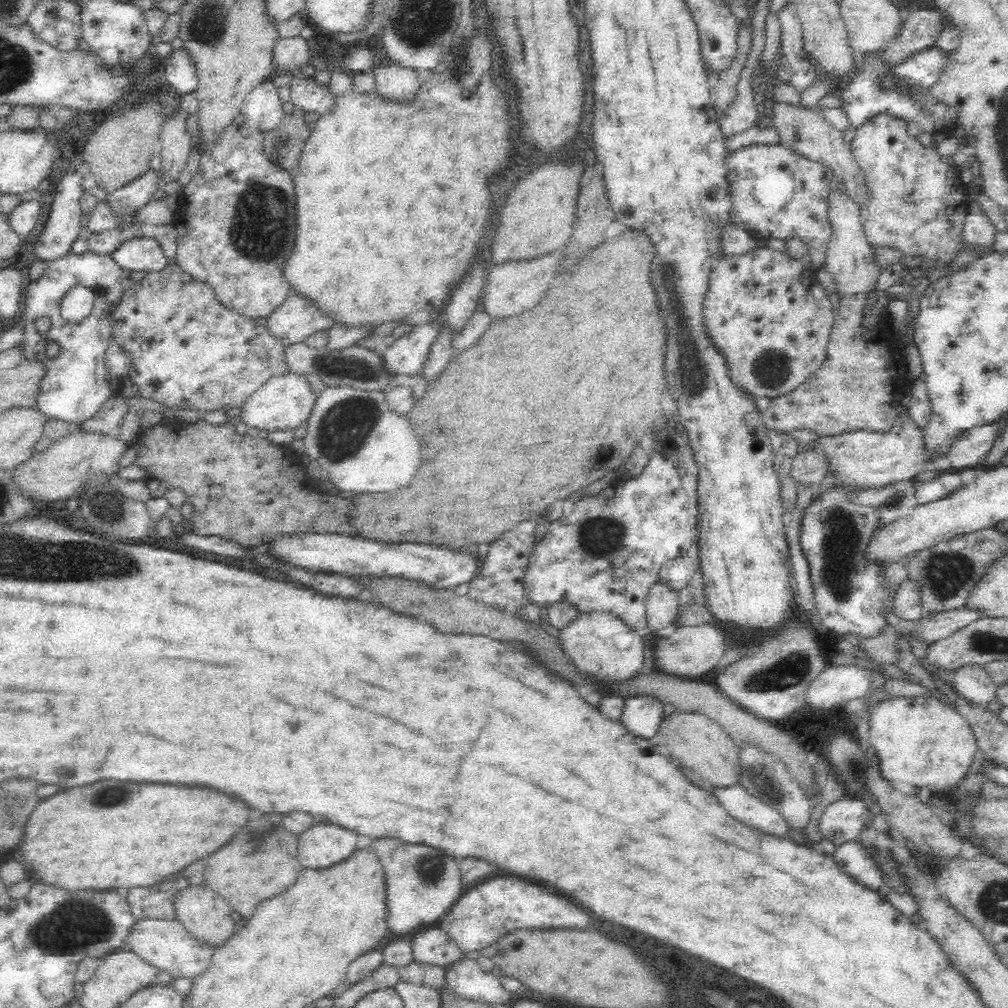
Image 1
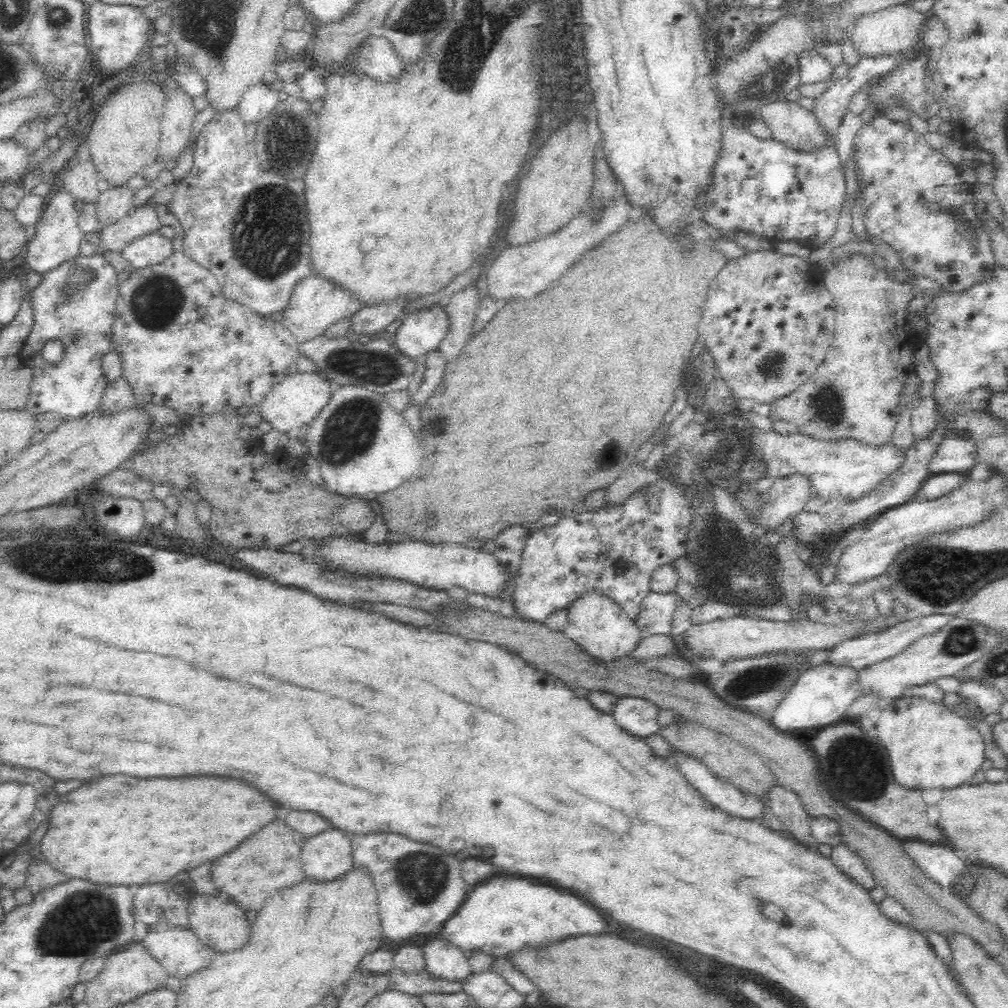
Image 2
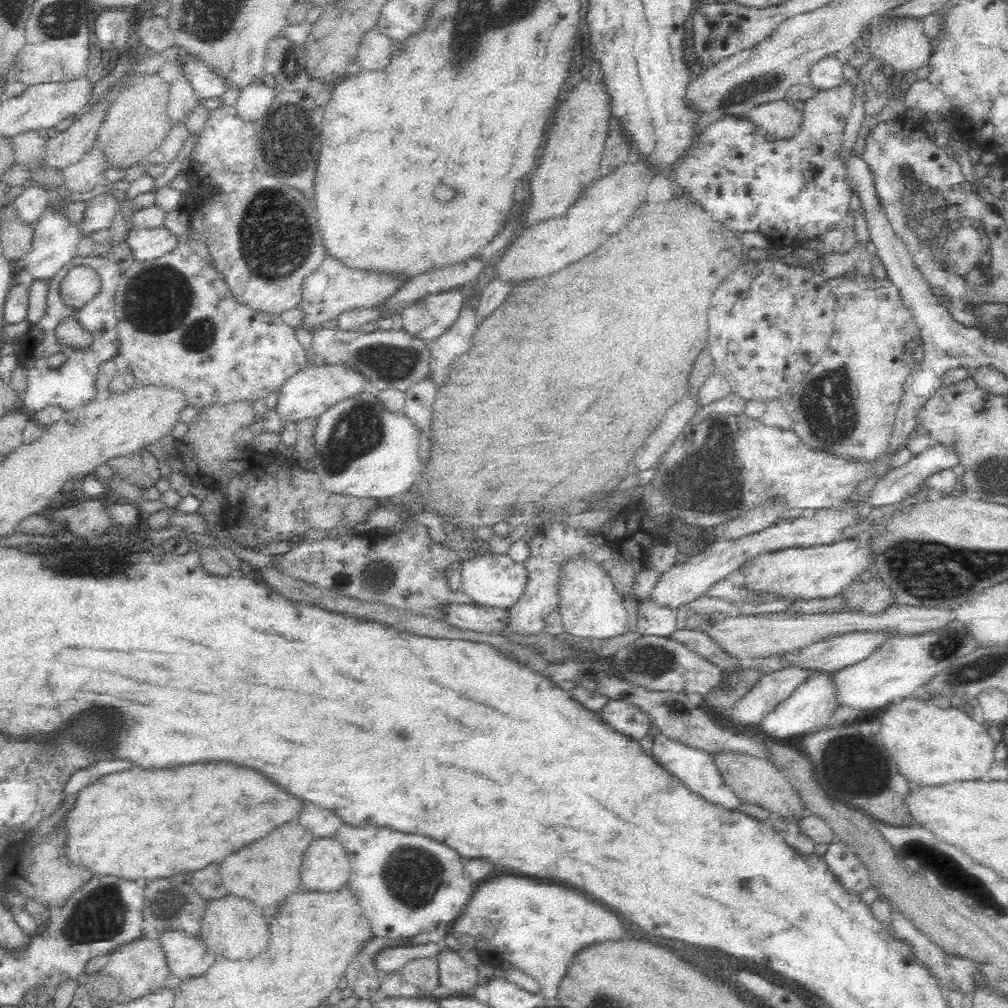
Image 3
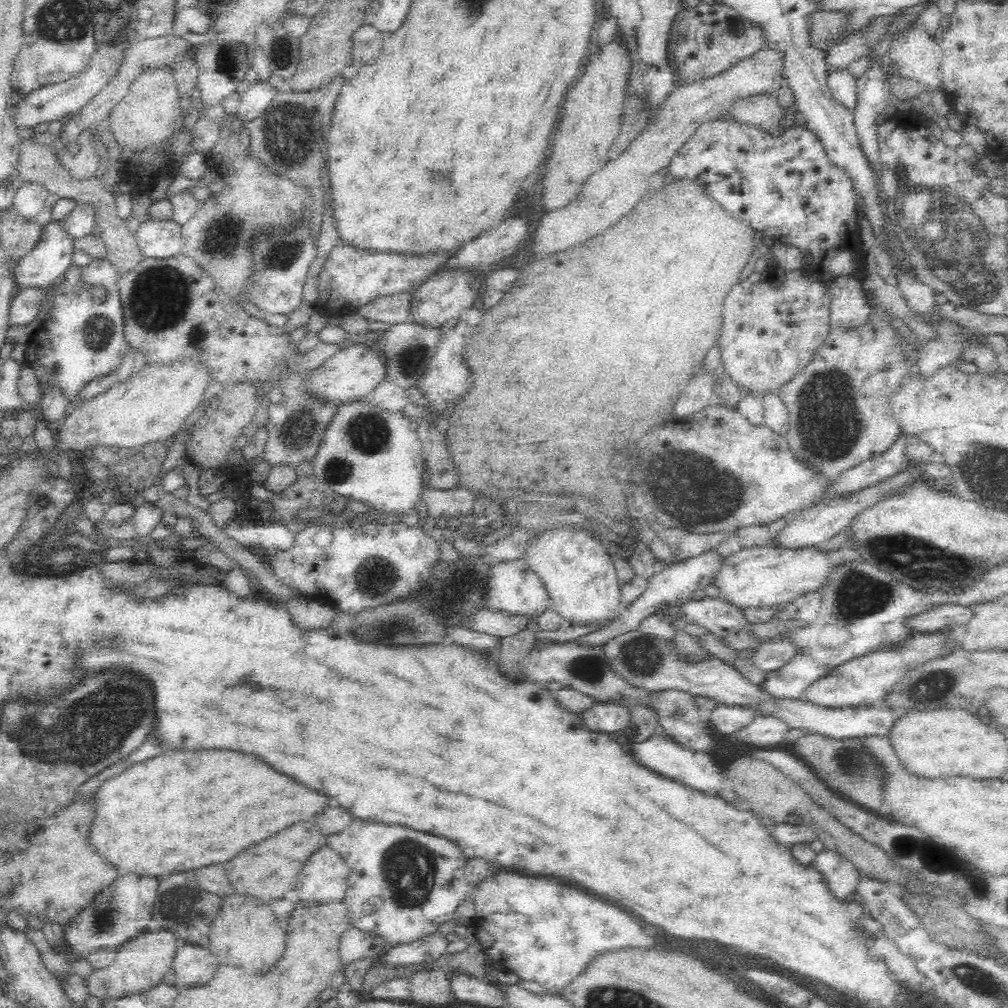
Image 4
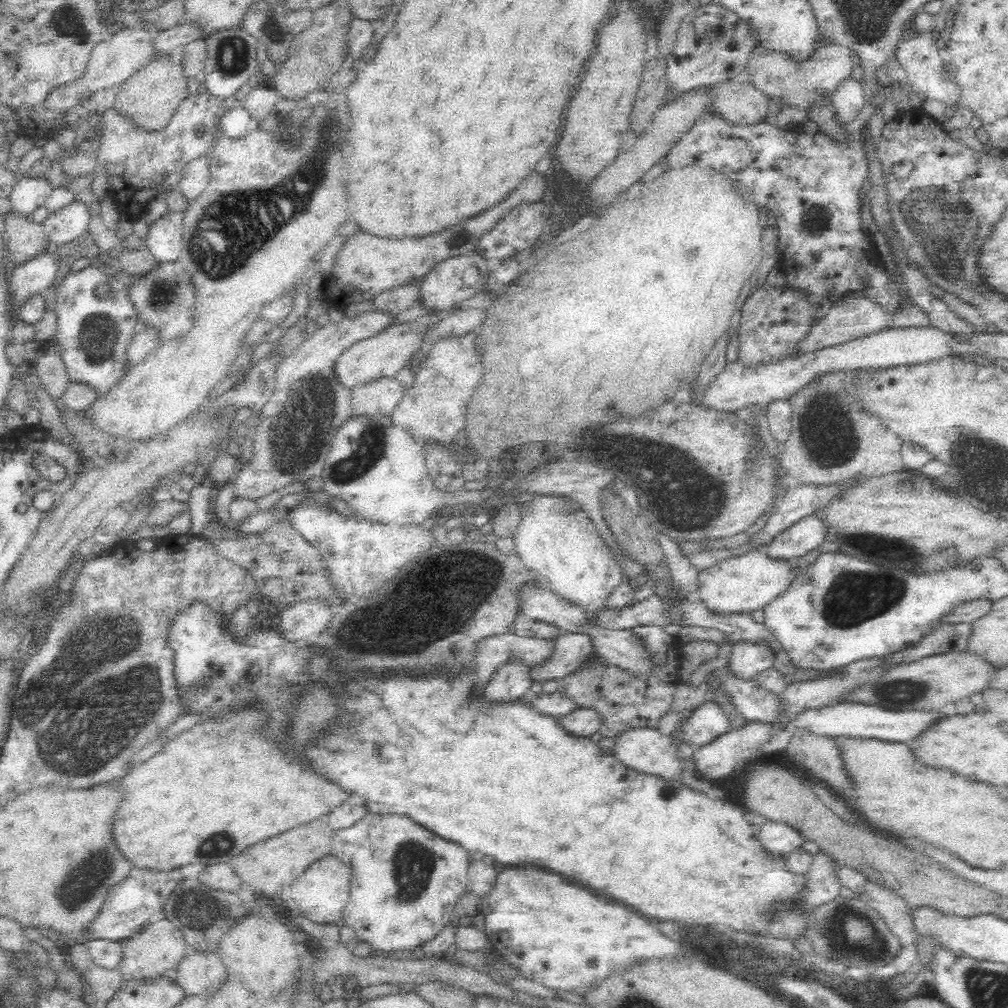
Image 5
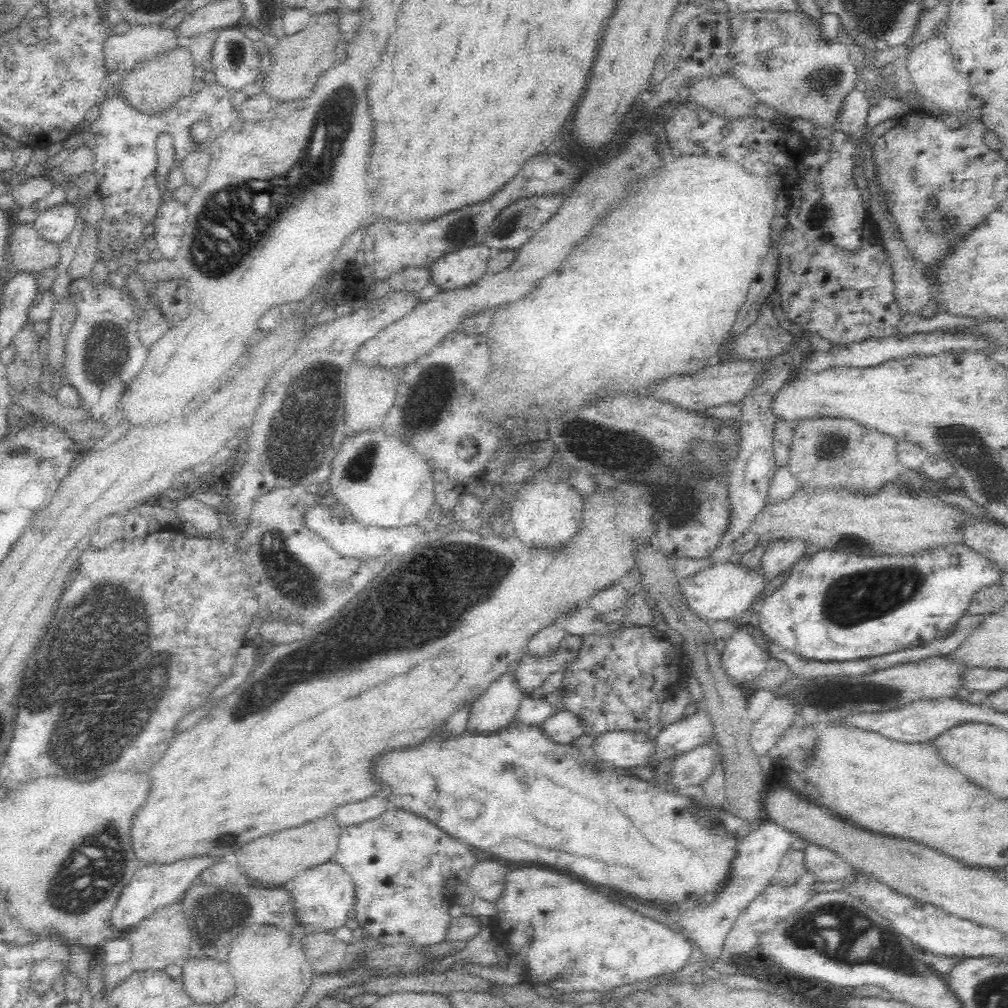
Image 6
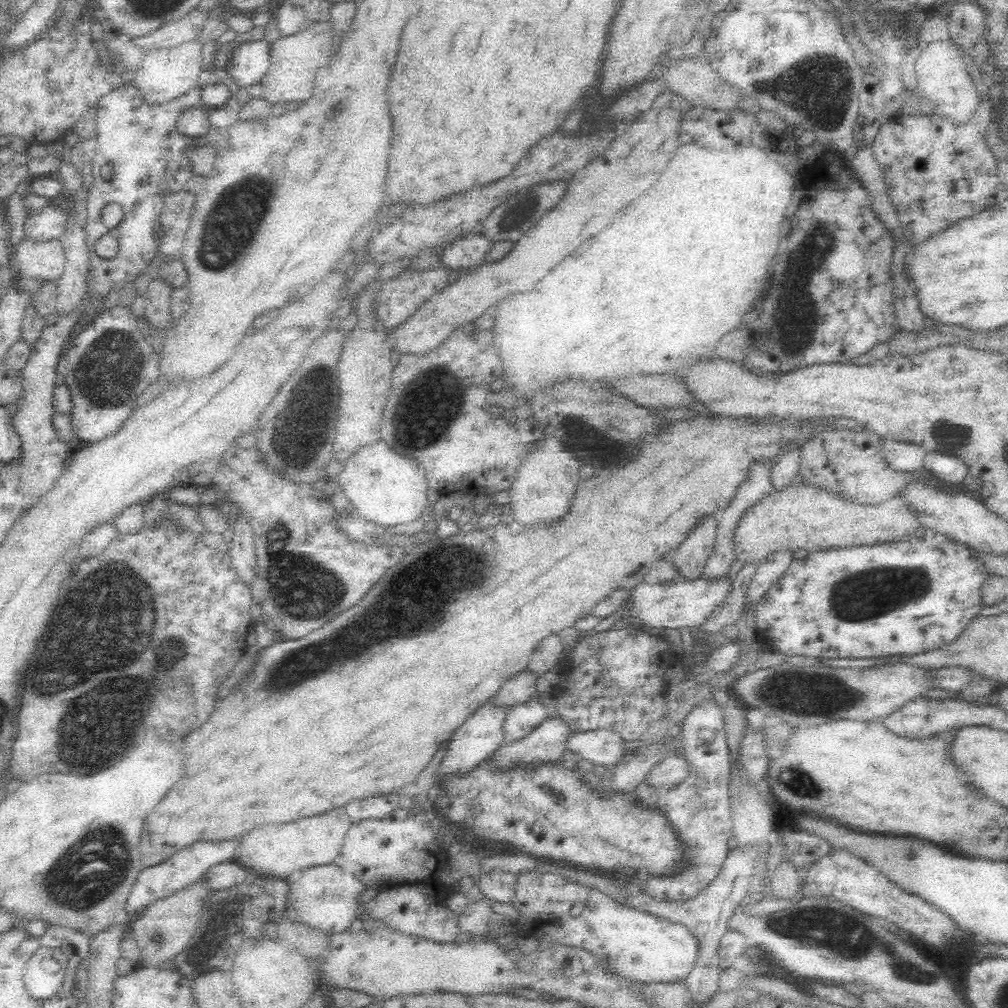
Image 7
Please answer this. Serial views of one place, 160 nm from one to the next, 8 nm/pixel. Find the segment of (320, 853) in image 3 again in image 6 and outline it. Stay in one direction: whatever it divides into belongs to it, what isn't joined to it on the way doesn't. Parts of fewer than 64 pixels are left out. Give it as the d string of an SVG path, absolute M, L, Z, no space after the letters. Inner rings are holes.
M335 862L328 864L318 864L304 874L298 874L290 882L286 882L294 910L296 910L296 920L311 930L333 931L344 927L346 920L353 916L354 904L357 898L355 884L352 877Z

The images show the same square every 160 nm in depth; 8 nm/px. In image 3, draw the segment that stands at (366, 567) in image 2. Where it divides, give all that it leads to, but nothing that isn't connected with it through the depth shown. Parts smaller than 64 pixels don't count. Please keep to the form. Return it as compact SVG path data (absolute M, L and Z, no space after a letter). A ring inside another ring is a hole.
M482 554L462 564L463 580L461 589L476 605L485 607L512 608L522 598L528 582L528 569L525 563L510 559L507 554Z

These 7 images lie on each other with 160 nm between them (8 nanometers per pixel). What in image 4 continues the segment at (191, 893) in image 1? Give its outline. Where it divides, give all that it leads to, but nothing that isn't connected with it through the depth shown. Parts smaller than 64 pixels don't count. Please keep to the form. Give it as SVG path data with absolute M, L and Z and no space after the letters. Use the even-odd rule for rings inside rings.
M236 892L234 896L224 897L222 911L214 916L214 924L210 926L211 930L208 932L210 952L216 954L220 958L220 962L226 962L230 966L242 966L242 964L250 964L254 960L258 964L258 960L260 960L260 972L272 970L276 966L276 962L280 960L284 946L286 946L286 932L284 930L282 930L282 946L278 946L280 936L278 936L274 922L276 920L270 910L270 903L263 902L254 895L242 896ZM258 928L262 928L262 936L260 936ZM258 940L260 940L260 944L258 944ZM258 948L260 948L260 954L258 954Z

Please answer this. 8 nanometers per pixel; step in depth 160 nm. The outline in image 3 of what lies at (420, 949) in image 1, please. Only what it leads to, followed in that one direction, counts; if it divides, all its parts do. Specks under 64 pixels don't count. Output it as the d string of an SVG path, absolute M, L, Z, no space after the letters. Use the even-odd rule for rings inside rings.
M452 950L442 951L438 956L440 982L447 995L472 996L480 988L475 965L464 962L460 955Z

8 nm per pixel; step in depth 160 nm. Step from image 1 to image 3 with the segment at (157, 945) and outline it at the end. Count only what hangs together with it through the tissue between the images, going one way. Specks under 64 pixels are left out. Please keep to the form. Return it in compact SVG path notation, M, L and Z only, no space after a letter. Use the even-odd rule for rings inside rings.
M183 930L158 934L164 945L169 969L178 976L178 981L196 978L208 972L216 956L204 950L202 940L186 934Z

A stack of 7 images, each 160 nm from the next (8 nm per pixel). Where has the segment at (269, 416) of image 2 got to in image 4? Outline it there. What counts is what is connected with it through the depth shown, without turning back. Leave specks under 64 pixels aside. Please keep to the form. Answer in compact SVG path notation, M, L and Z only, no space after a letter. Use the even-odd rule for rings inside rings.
M356 343L341 347L336 354L328 358L309 376L309 386L320 396L328 400L353 402L364 394L374 390L387 378L388 357L377 343Z

